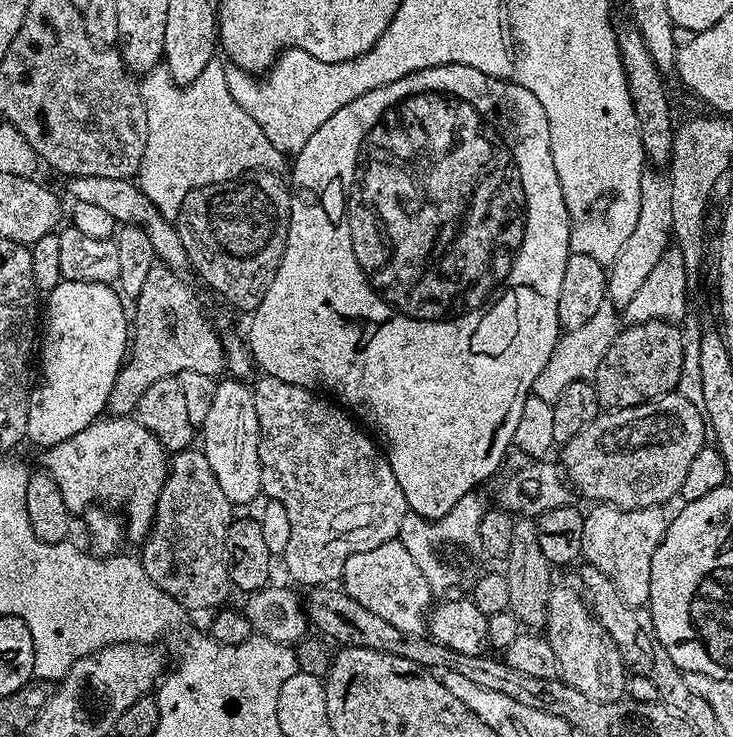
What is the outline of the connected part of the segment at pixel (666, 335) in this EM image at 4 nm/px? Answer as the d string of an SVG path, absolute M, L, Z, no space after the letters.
M671 320L621 327L591 383L601 409L634 407L671 393L684 372L684 336Z

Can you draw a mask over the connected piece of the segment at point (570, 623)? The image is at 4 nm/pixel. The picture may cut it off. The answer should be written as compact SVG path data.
M553 587L548 595L546 635L550 646L554 646L554 658L558 658L560 663L558 676L564 683L593 700L611 702L625 695L629 677L622 654L614 638L606 634L577 589L575 592L572 588Z

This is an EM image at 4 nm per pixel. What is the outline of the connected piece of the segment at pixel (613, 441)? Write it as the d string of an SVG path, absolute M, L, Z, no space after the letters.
M692 412L692 428L680 428L680 432L672 432L672 444L652 444L652 436L644 436L644 432L579 430L578 434L562 444L558 463L573 489L579 495L581 492L588 500L596 500L592 502L597 505L611 504L613 508L655 508L667 505L667 500L679 493L682 482L686 482L690 462L694 462L694 454L698 454L705 444L706 421L702 412Z

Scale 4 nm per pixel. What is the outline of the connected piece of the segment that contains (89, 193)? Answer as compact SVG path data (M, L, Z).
M74 176L67 181L68 192L75 202L87 202L105 209L112 214L121 225L136 224L150 234L150 243L156 251L157 261L167 264L173 270L180 270L188 264L188 256L182 246L182 238L176 232L175 223L167 220L161 212L142 194L139 183L132 180L115 180L114 178L90 178L89 176Z

